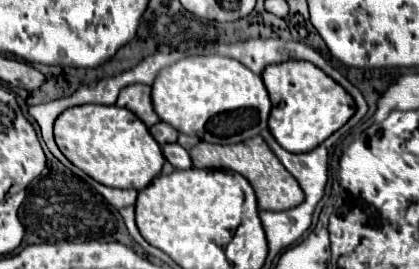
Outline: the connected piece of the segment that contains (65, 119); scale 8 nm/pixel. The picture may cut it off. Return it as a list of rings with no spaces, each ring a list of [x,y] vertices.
[[[74,106],[62,112],[54,124],[60,152],[82,172],[104,186],[146,188],[162,170],[164,154],[152,138],[148,126],[126,108],[118,106]]]

